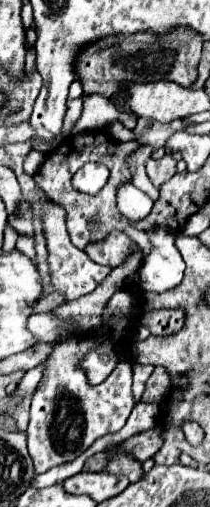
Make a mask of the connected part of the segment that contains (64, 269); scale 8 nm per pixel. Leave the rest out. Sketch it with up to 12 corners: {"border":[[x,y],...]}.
{"border":[[42,190],[42,222],[54,290],[90,294],[108,274],[72,246],[64,210]]}

